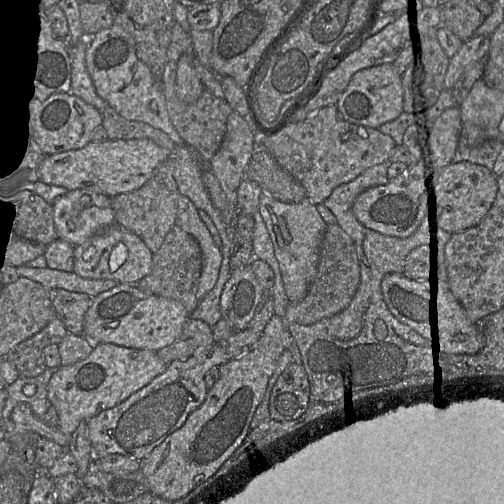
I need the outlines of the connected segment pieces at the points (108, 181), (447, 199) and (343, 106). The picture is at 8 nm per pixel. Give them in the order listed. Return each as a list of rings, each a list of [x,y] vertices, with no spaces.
[[[146,138],[89,142],[80,149],[43,155],[36,166],[35,176],[45,184],[64,187],[68,191],[85,189],[114,197],[143,186],[168,156],[168,152]]]
[[[468,161],[454,162],[440,175],[433,191],[433,207],[444,227],[458,234],[477,226],[493,206],[498,193],[492,170]]]
[[[392,63],[369,67],[356,72],[336,103],[342,118],[356,125],[378,128],[396,119],[403,112],[403,77]]]

